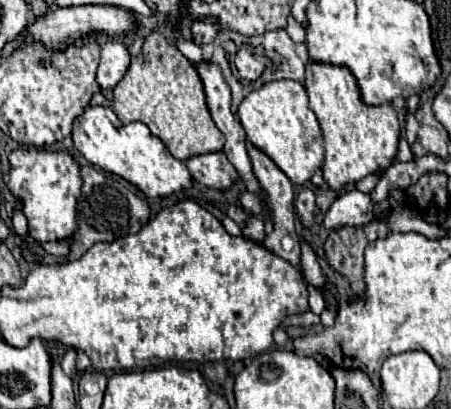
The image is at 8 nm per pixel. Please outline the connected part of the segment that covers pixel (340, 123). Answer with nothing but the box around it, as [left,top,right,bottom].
[305,61,399,191]

